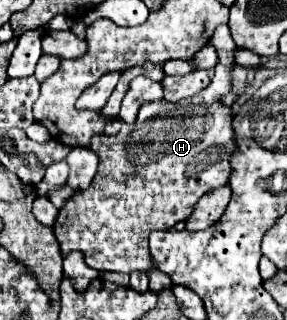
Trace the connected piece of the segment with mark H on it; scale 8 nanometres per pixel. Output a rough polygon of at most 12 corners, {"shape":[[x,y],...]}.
{"shape":[[236,43],[198,117],[94,135],[98,173],[60,209],[60,253],[96,271],[148,271],[148,235],[186,221],[230,179]]}

